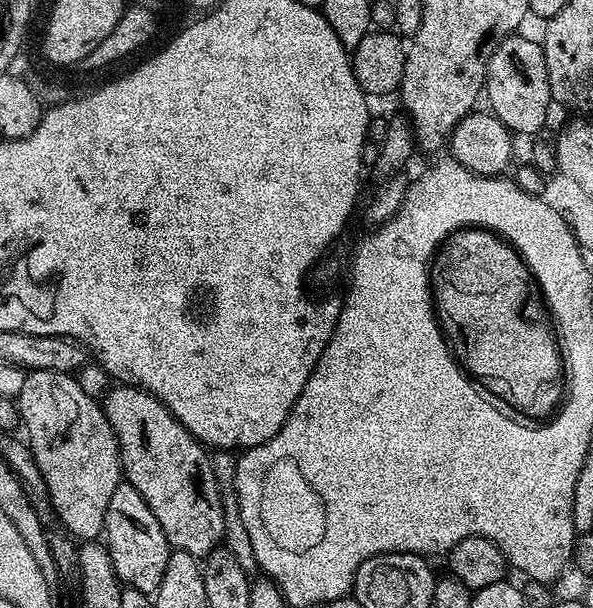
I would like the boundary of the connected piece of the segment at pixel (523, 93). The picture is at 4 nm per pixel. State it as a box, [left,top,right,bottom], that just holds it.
[484,36,551,136]

